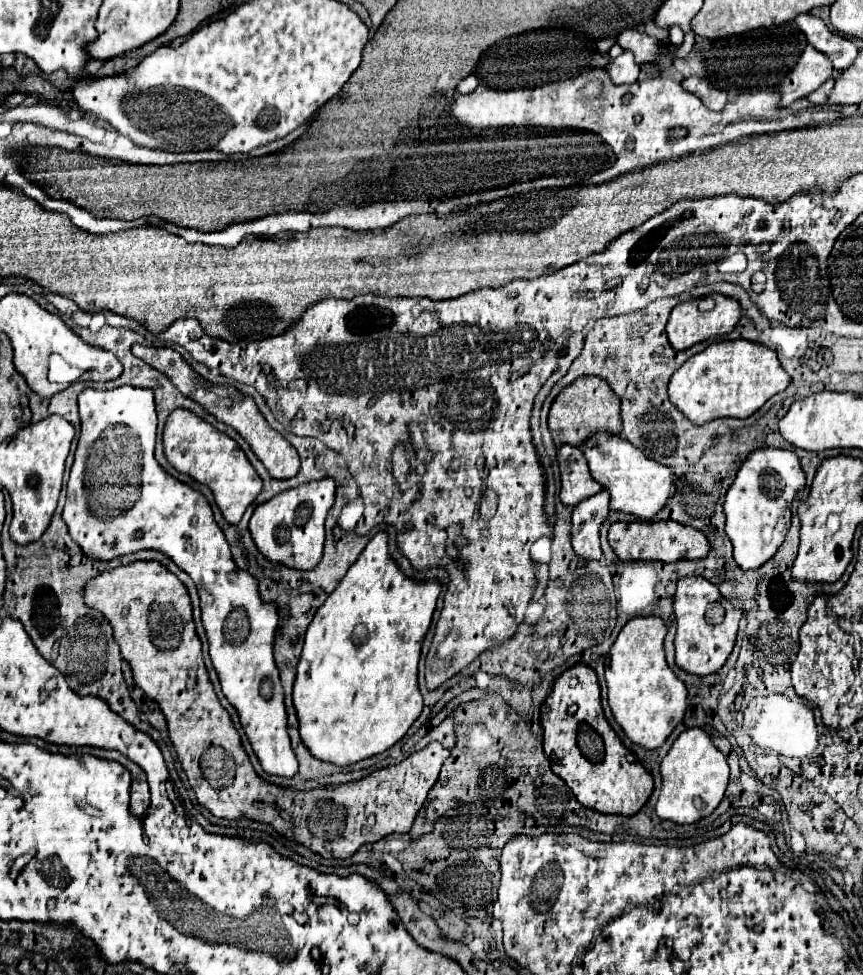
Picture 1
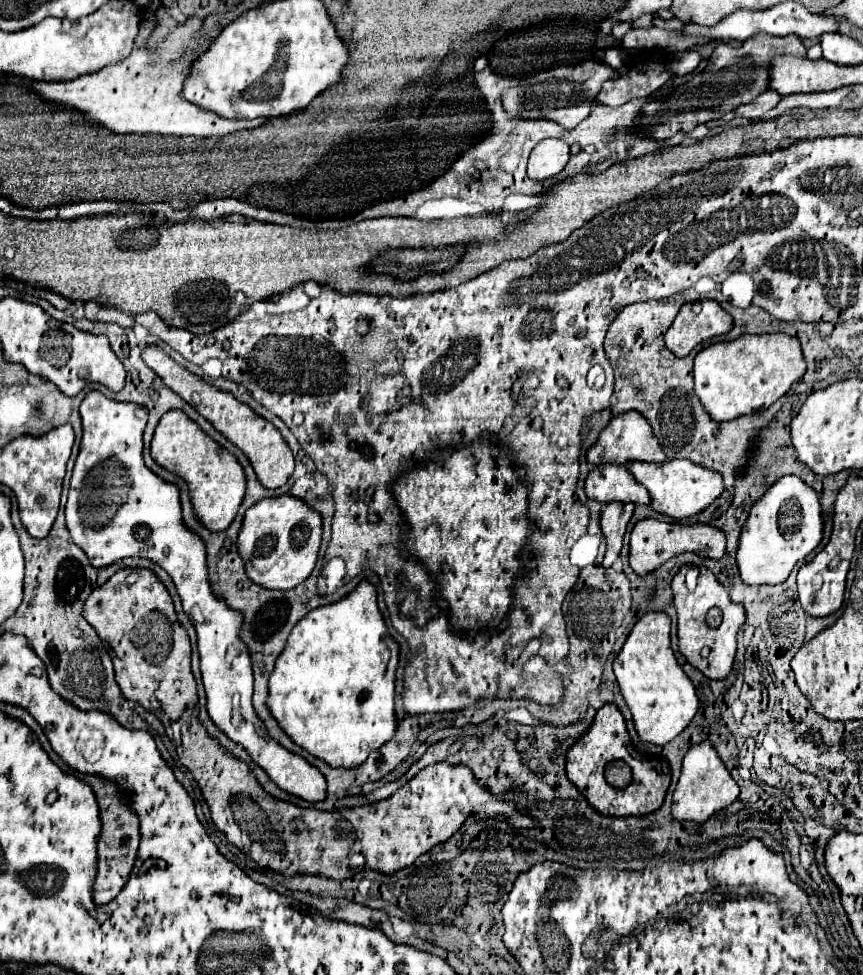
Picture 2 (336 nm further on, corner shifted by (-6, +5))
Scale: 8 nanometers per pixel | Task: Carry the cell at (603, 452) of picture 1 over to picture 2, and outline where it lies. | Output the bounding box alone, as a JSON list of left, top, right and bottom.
[628,459,724,519]

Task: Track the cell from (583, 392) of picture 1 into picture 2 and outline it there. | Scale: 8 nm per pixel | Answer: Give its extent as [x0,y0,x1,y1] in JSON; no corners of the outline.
[588,413,668,465]

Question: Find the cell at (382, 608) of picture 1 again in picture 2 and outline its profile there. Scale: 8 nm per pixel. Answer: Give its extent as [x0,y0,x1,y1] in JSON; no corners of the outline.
[268,581,398,769]

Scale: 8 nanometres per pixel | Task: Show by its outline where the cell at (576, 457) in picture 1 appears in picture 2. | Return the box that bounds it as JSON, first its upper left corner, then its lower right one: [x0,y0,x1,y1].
[586,465,650,505]

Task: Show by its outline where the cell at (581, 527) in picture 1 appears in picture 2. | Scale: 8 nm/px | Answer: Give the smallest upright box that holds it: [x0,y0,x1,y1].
[600,503,636,567]

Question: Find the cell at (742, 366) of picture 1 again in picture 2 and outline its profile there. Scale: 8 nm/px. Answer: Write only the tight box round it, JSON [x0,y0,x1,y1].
[694,333,806,421]

